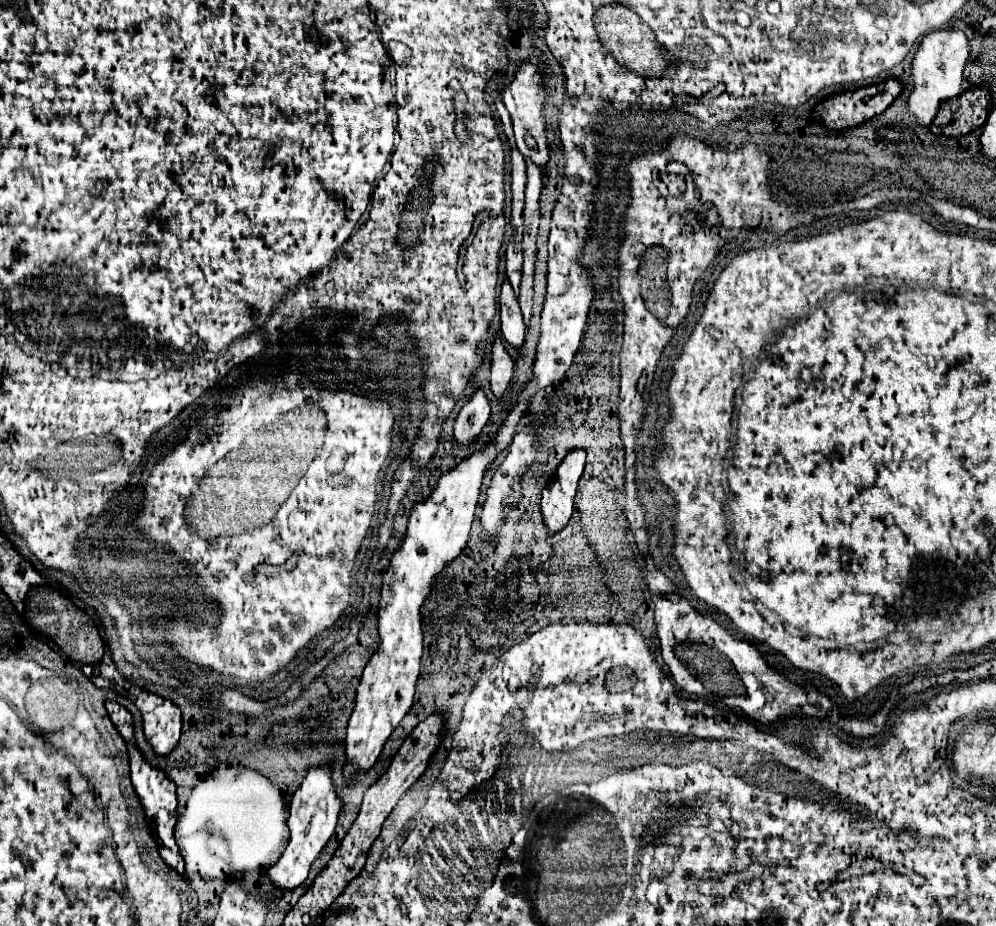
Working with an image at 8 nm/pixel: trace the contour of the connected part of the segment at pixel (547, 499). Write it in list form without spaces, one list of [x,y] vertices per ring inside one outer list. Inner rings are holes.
[[[572,449],[560,463],[550,485],[544,489],[540,511],[548,535],[556,535],[562,527],[568,525],[572,517],[578,479],[582,477],[584,471],[584,463],[586,463],[586,451]]]

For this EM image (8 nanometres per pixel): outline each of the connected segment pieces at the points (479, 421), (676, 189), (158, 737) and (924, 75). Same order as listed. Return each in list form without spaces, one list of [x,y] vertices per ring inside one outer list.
[[[476,391],[474,397],[460,409],[456,423],[454,423],[454,439],[460,447],[470,447],[474,445],[482,429],[486,427],[490,419],[490,405],[484,395],[484,391]]]
[[[664,175],[664,183],[668,185],[668,191],[670,195],[684,195],[684,189],[686,189],[686,183],[684,183],[684,177],[682,175]]]
[[[146,697],[140,705],[144,719],[144,737],[152,745],[156,755],[170,755],[180,739],[182,717],[178,705],[162,697]]]
[[[934,31],[920,43],[912,61],[912,93],[908,95],[908,113],[920,127],[928,127],[940,107],[940,101],[962,93],[962,71],[968,61],[968,39],[962,31]]]

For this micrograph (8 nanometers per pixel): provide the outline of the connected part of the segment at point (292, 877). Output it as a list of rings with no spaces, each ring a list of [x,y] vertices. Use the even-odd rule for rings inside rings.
[[[328,761],[328,767],[318,767],[318,765],[310,767],[306,779],[302,781],[302,785],[296,789],[296,793],[292,797],[290,817],[288,817],[290,841],[288,841],[282,857],[278,859],[278,863],[266,871],[266,877],[270,879],[270,883],[278,889],[292,891],[292,889],[300,887],[306,881],[314,859],[320,855],[320,851],[324,849],[324,845],[328,843],[328,839],[334,833],[338,813],[340,813],[340,801],[334,795],[330,765],[332,763]]]

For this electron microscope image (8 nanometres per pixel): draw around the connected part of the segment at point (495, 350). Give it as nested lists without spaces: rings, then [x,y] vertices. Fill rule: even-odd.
[[[498,335],[494,341],[494,347],[492,347],[492,367],[490,367],[490,389],[498,401],[504,397],[504,393],[510,385],[512,367],[514,367],[514,361],[506,353],[506,349],[502,345],[502,337]]]

